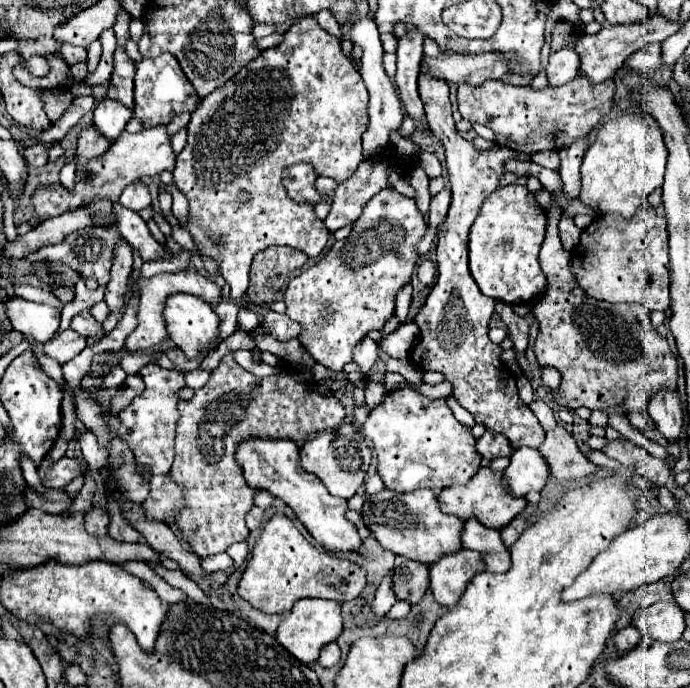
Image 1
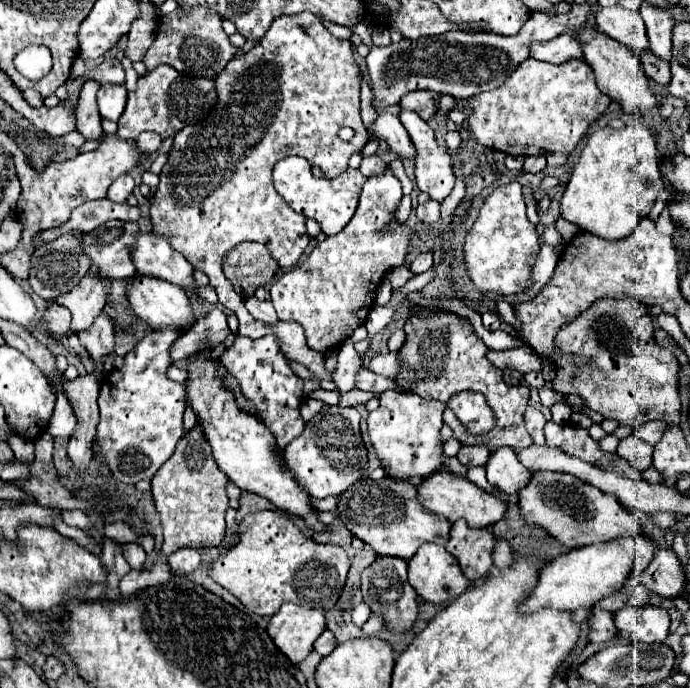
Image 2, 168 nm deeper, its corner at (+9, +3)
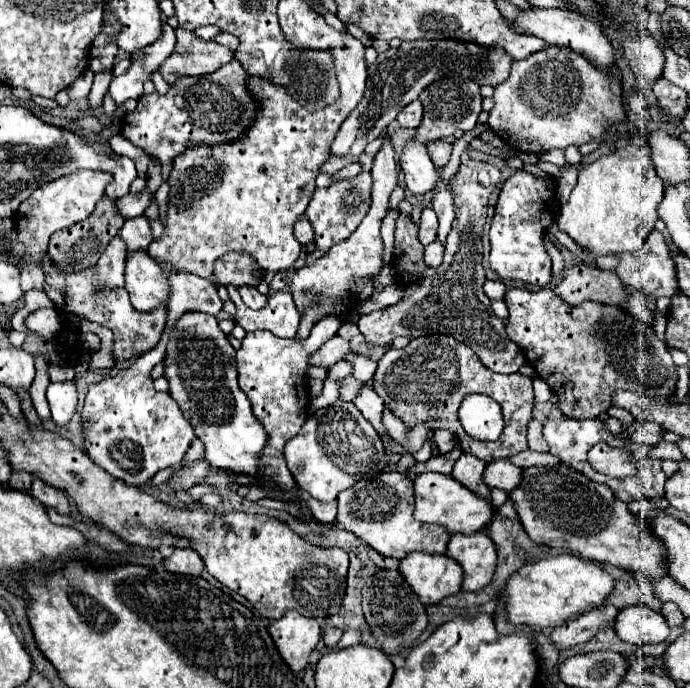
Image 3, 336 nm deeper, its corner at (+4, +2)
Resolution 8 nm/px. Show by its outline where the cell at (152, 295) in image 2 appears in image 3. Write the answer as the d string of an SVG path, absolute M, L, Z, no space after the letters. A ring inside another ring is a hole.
M130 252L126 256L124 280L124 288L130 294L132 306L140 312L158 308L158 304L166 302L170 296L168 280L148 252Z

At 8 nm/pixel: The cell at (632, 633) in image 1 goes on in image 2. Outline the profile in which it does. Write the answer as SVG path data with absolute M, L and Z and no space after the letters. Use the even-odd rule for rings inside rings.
M595 607L593 615L591 615L591 631L589 631L589 639L595 643L603 643L603 641L611 641L613 637L617 637L617 627L613 623L613 615Z

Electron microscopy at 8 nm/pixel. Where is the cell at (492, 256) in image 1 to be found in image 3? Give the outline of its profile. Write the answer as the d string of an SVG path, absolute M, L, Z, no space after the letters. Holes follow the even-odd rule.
M514 172L502 186L496 202L496 214L490 226L490 268L502 280L518 280L544 288L552 280L552 260L544 248L544 236L558 218L556 186L550 176L532 176L530 172Z

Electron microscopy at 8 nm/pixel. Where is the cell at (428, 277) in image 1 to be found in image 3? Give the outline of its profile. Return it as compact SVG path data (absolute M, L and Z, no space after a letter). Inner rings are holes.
M432 242L430 246L426 246L426 252L424 252L424 262L430 266L430 268L438 268L442 264L442 256L444 256L444 246L436 242Z

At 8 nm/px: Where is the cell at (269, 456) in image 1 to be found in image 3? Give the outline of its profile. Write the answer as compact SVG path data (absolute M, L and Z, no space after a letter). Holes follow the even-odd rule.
M186 312L172 328L164 358L164 378L182 414L206 446L212 468L256 476L258 454L266 444L264 428L254 420L250 400L238 386L234 348L220 330L218 320L202 312Z

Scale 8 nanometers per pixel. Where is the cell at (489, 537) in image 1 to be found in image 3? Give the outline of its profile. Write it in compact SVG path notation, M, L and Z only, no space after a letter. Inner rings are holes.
M454 534L448 542L446 554L462 566L462 590L480 590L492 580L496 568L496 548L488 534Z

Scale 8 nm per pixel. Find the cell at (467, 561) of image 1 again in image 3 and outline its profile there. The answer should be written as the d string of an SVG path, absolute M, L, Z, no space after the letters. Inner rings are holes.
M414 552L406 556L406 560L400 560L398 572L418 594L424 606L460 592L462 568L446 554Z

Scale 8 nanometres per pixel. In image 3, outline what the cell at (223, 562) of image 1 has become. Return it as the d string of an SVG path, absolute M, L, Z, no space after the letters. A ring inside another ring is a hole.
M182 548L182 550L174 550L168 558L164 558L164 568L176 574L200 576L204 570L204 562L198 556L198 552L190 548Z

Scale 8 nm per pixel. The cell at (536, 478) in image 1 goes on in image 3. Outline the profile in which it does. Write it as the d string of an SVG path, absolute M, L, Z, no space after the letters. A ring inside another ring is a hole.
M506 458L490 462L482 474L486 486L500 488L504 492L512 492L520 484L520 478L522 478L522 470L514 468L514 464L510 464L510 460Z

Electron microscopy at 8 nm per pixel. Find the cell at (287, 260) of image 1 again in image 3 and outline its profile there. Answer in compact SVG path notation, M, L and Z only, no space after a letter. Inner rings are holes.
M226 252L214 264L214 282L218 286L256 286L256 268L258 264L252 256L246 256L244 252Z

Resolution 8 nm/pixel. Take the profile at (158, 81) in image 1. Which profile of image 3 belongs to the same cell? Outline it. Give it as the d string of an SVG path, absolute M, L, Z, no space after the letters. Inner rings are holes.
M232 60L212 74L178 80L164 96L158 92L140 96L138 106L122 118L122 136L142 148L148 156L160 160L162 166L172 164L174 158L188 148L234 142L260 114L260 104L250 96L246 78L248 72L242 64Z

